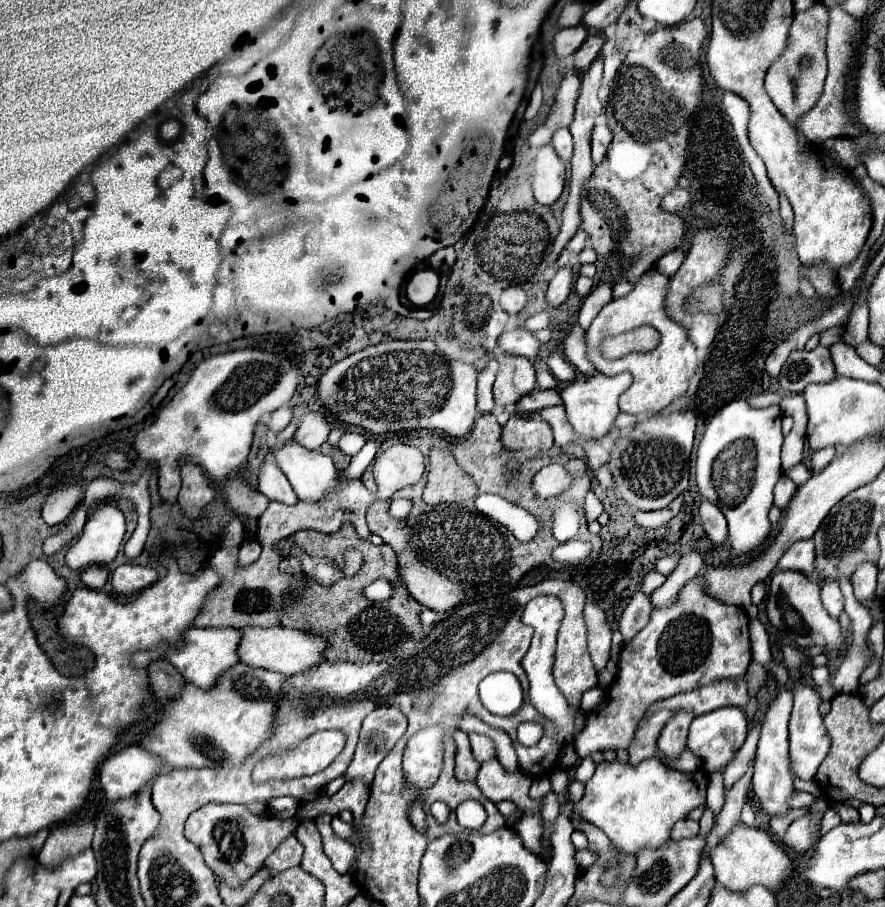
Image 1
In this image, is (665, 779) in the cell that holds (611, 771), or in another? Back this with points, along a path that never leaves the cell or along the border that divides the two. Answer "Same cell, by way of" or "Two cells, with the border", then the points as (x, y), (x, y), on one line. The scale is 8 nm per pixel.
Same cell, by way of (615, 785), (661, 778)

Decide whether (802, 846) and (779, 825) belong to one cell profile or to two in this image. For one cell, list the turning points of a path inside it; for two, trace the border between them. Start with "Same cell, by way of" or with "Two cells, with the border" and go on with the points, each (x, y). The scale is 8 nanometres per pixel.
Two cells, with the border (781, 839), (785, 835), (785, 832), (788, 830), (788, 827), (797, 818), (802, 818), (803, 816), (806, 816), (808, 813)

